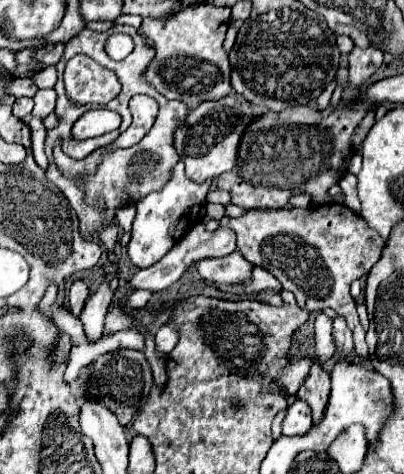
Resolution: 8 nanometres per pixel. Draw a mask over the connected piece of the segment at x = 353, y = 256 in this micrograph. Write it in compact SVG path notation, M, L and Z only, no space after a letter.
M326 203L318 207L308 209L272 209L272 211L248 211L242 217L222 217L222 227L230 227L236 231L238 237L238 251L254 265L270 271L286 291L292 291L296 295L296 303L308 311L322 311L326 307L332 307L338 315L342 315L348 321L348 327L354 333L354 347L360 359L368 357L364 335L358 315L356 315L356 299L350 295L350 285L354 279L364 277L374 263L382 257L382 249L386 247L384 239L368 227L368 223L348 209L342 203Z

